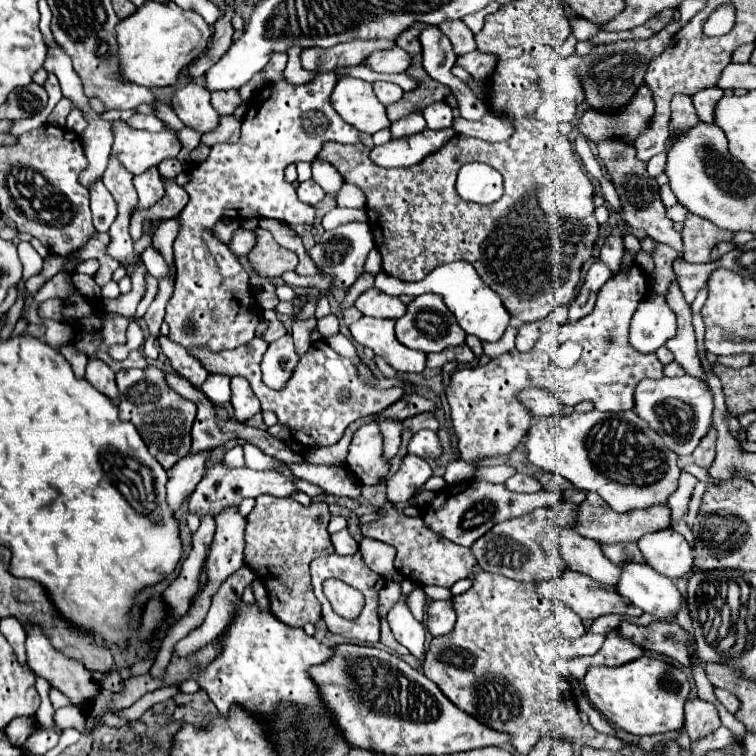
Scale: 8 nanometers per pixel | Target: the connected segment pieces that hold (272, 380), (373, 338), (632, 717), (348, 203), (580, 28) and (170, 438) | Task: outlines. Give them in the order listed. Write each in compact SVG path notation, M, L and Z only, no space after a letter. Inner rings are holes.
M286 334L268 346L262 360L262 380L270 388L280 390L286 378L290 378L290 370L294 370L296 362L298 362L298 356L294 352L292 336Z
M362 316L350 326L352 338L382 356L390 366L402 366L404 372L422 372L426 366L426 354L406 348L394 336L394 320Z
M642 656L622 666L590 666L584 676L584 690L592 706L614 726L636 734L674 732L684 724L684 704L688 702L690 682L682 668L652 656Z
M344 184L336 198L338 206L346 206L346 208L364 208L364 204L366 204L364 200L366 198L364 198L362 190L358 190L356 186L350 186L350 184Z
M570 16L570 26L574 26L574 36L578 40L590 40L592 36L596 36L600 32L594 22L590 24L588 20L584 20L580 16Z
M154 366L144 370L120 370L116 374L116 384L120 418L136 426L150 454L162 464L164 470L172 468L178 458L184 458L190 450L190 430L196 418L196 404L170 390L164 380L164 372Z

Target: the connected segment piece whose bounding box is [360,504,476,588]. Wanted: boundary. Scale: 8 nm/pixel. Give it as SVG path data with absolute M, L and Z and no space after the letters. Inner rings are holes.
M392 504L384 506L382 510L386 512L384 518L362 524L362 528L360 528L362 536L368 536L368 538L374 538L374 540L394 546L398 552L394 566L406 580L412 580L416 586L436 584L436 586L450 588L454 582L470 576L472 568L476 566L476 558L472 556L472 552L468 548L440 538L436 532L426 528L418 516L414 518L414 516L400 514L392 508Z

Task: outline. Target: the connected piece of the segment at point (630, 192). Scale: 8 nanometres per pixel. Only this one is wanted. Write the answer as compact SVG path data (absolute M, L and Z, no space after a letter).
M602 142L598 144L598 156L602 158L618 194L624 204L624 220L638 230L644 230L650 238L656 242L664 242L672 248L678 250L678 256L682 256L682 238L674 230L674 222L666 218L666 208L660 200L660 190L654 178L648 176L646 164L640 164L638 158L634 158L634 148L632 146L618 146L618 142Z

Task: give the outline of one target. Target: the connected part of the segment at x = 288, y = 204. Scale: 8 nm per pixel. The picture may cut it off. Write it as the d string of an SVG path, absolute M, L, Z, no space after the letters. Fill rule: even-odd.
M320 72L312 82L304 86L290 86L284 80L276 84L266 84L254 98L252 106L248 108L244 122L242 122L242 136L236 144L214 144L210 148L210 156L204 162L194 164L188 170L188 184L184 184L184 190L188 192L190 200L186 208L178 214L180 230L174 240L174 262L176 262L176 286L174 294L166 304L166 322L170 326L168 338L186 350L192 348L208 348L210 352L220 352L226 348L238 348L250 342L256 336L256 328L260 318L254 314L252 304L254 304L254 294L248 282L248 272L242 268L238 258L230 254L228 246L224 246L218 238L214 238L212 226L222 218L228 216L226 208L250 208L250 216L254 218L276 218L282 220L290 226L294 224L312 224L314 220L314 208L298 202L294 194L294 186L284 180L284 168L288 164L296 162L312 162L326 140L342 142L342 144L358 144L360 142L360 132L344 122L338 112L330 104L330 94L334 90L334 82L338 78L332 72ZM186 320L194 320L196 324L196 334L188 336L182 332L182 324Z

